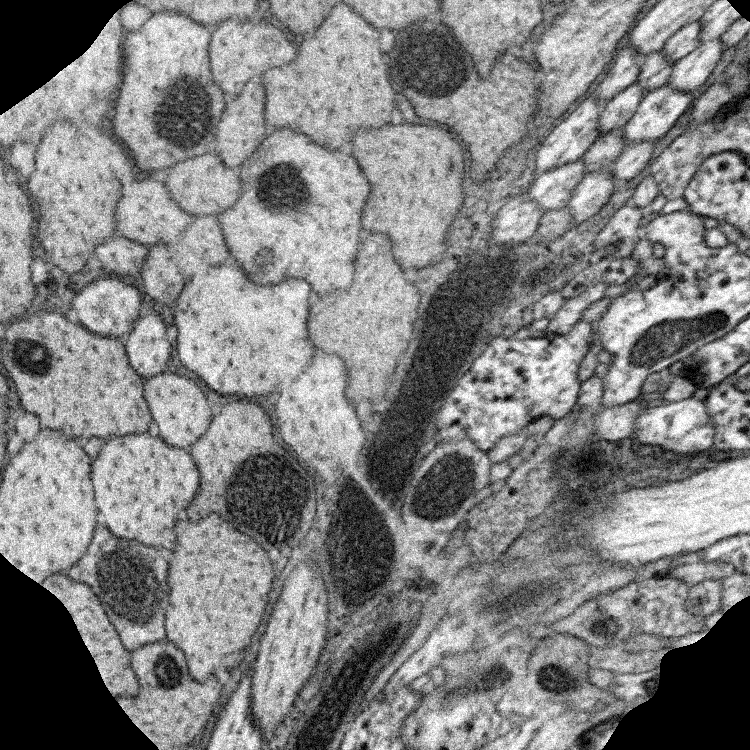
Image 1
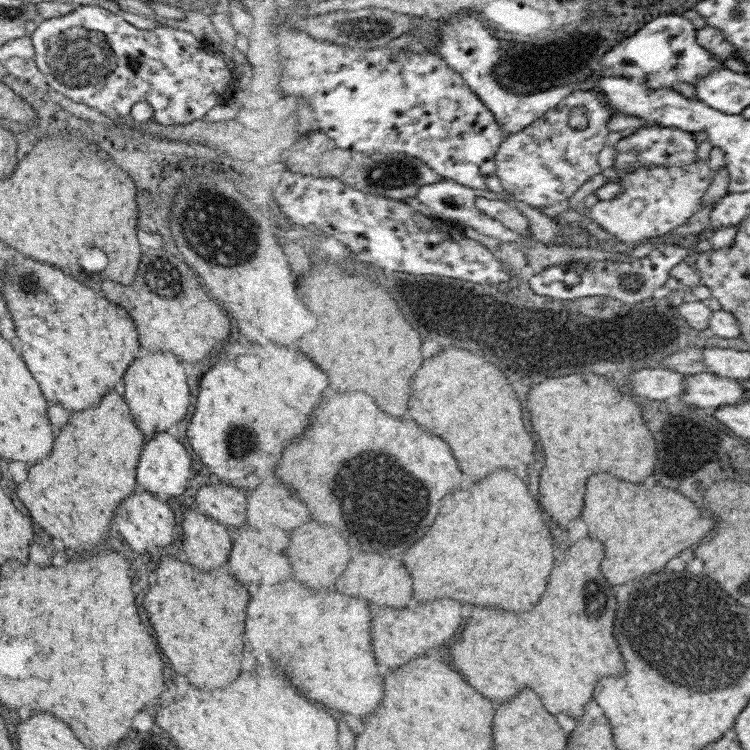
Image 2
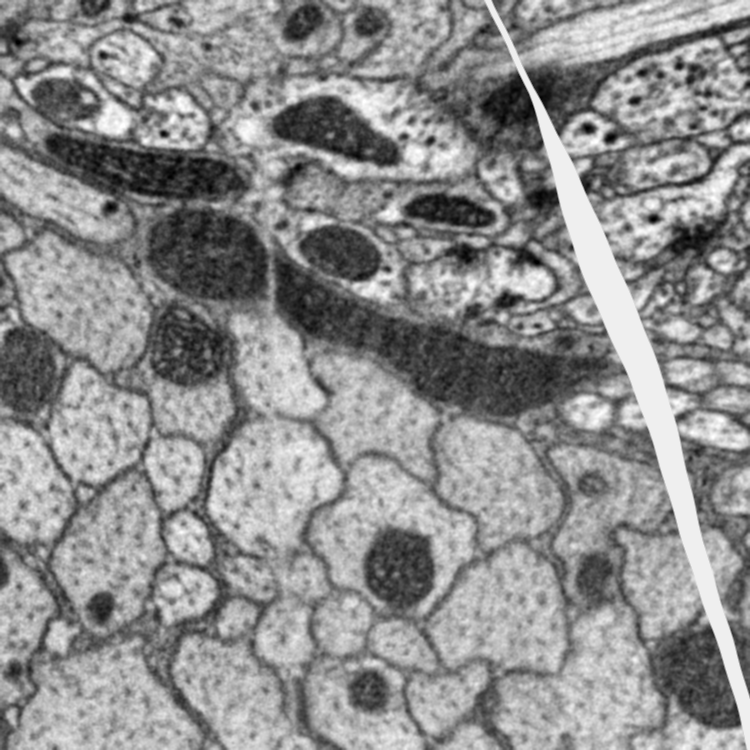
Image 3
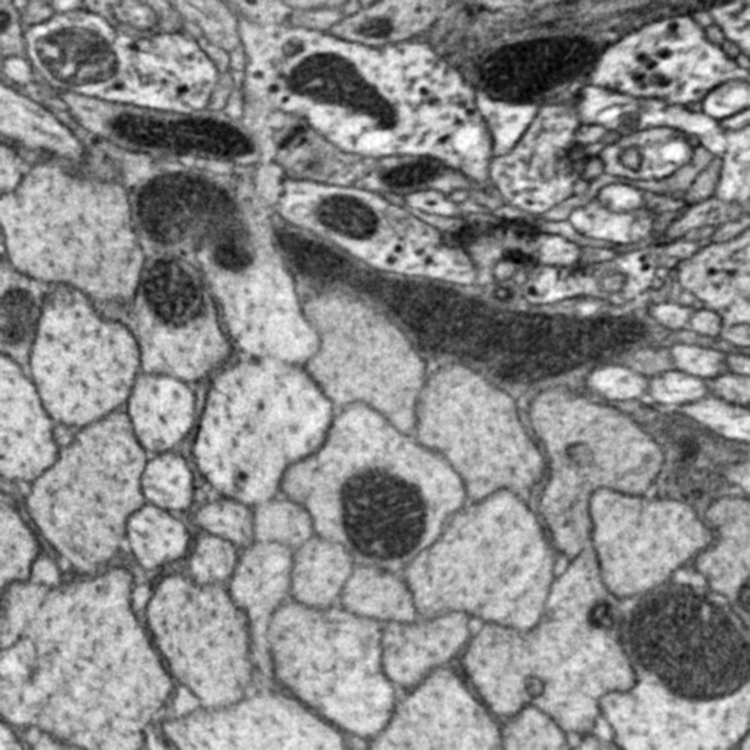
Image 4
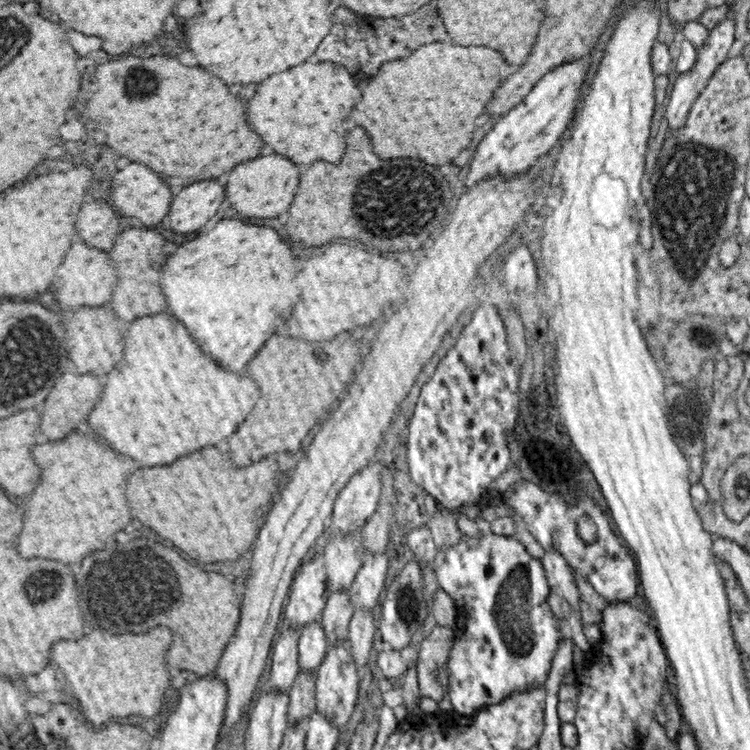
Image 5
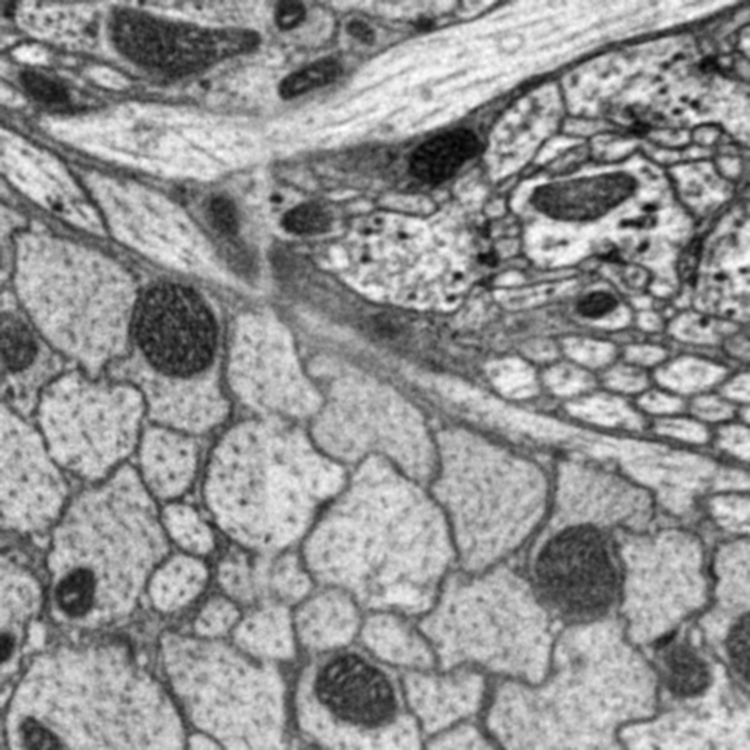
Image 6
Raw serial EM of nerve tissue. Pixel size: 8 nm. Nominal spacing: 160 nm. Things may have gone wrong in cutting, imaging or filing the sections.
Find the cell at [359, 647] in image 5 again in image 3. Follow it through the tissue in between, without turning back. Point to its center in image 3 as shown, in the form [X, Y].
[732, 373]

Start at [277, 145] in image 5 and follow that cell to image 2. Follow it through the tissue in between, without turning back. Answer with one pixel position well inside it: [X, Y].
[77, 347]

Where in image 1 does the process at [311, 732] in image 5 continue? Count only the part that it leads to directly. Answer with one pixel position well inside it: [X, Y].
[689, 73]

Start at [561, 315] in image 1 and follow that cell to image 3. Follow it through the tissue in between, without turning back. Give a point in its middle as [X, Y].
[589, 309]

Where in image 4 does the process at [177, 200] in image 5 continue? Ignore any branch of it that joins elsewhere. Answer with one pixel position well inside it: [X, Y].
[167, 483]

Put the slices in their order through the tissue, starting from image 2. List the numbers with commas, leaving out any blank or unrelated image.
2, 4, 3, 1, 6, 5

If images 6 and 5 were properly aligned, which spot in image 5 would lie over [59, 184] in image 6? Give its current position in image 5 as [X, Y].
[563, 95]

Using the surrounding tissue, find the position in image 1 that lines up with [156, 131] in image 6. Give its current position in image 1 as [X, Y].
[365, 659]

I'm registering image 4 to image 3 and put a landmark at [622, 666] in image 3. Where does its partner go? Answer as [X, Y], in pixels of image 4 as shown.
[602, 640]

